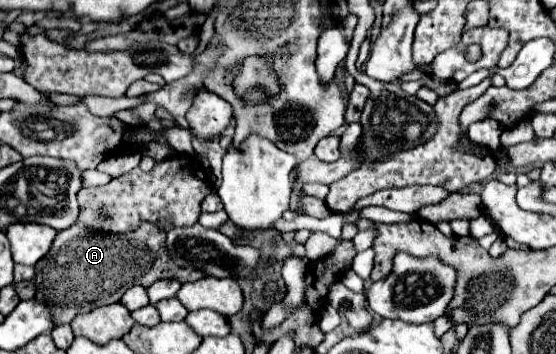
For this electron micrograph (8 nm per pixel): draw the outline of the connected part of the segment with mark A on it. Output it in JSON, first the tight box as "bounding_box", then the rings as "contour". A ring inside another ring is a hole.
{"bounding_box":[33,223,205,327],"contour":[[[141,223],[135,231],[125,233],[125,235],[91,233],[89,229],[85,229],[81,225],[71,225],[71,229],[63,229],[57,233],[49,253],[35,265],[33,283],[37,287],[35,299],[45,301],[49,305],[49,309],[53,313],[53,323],[57,327],[57,325],[71,323],[73,317],[79,313],[87,313],[91,309],[117,303],[121,299],[121,295],[133,285],[149,287],[157,279],[177,279],[179,283],[187,283],[187,281],[197,281],[201,277],[205,277],[201,271],[195,271],[189,267],[177,267],[169,259],[167,247],[165,247],[165,233],[163,233],[163,229],[159,229],[153,223]]]}

